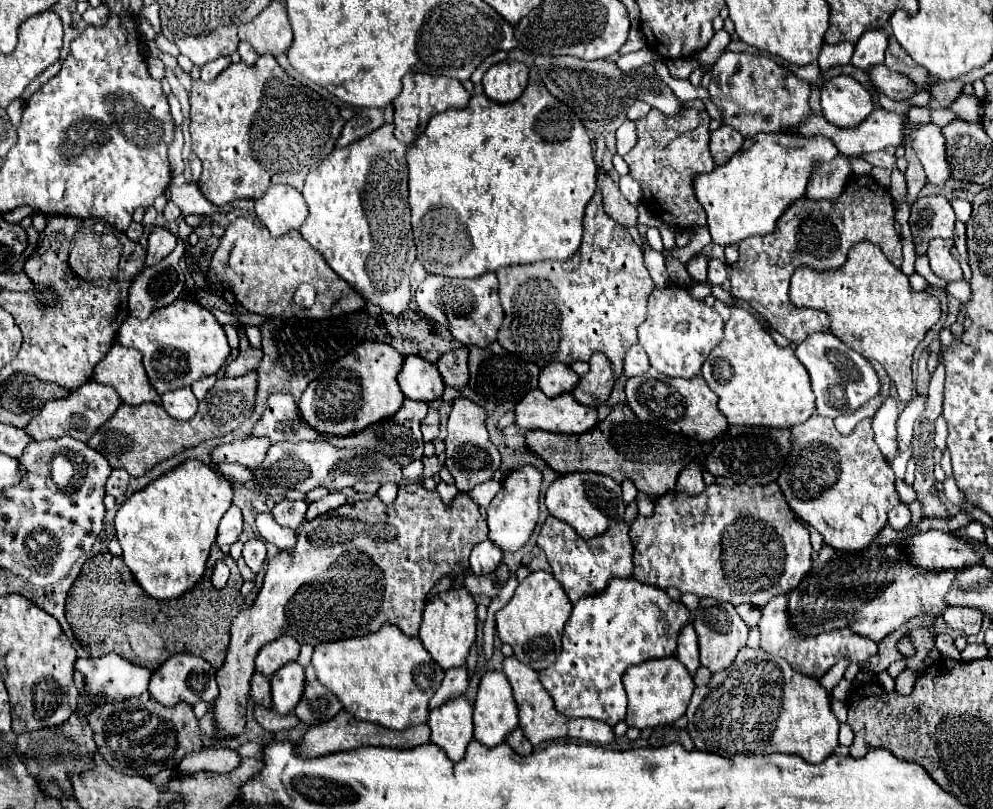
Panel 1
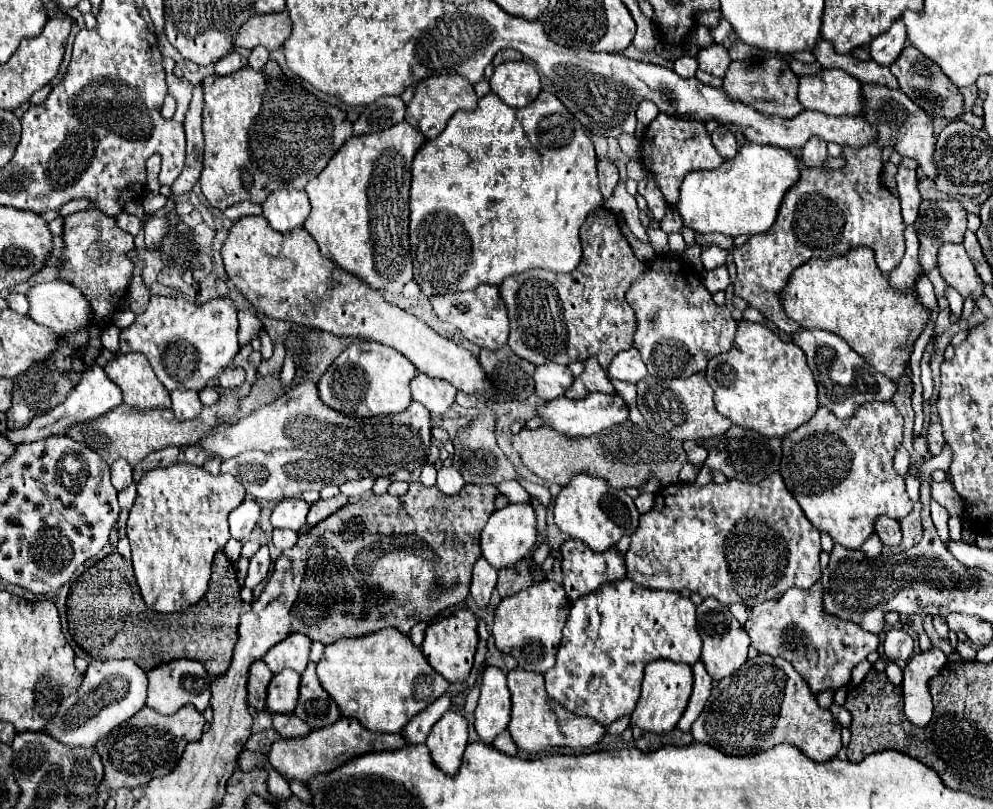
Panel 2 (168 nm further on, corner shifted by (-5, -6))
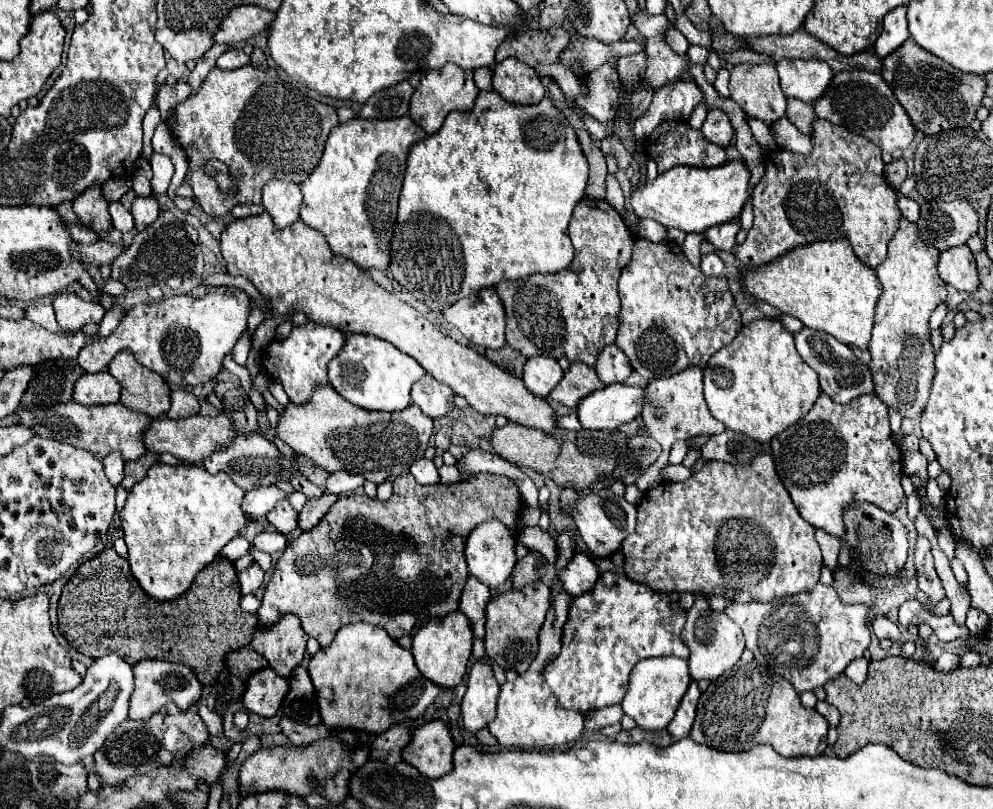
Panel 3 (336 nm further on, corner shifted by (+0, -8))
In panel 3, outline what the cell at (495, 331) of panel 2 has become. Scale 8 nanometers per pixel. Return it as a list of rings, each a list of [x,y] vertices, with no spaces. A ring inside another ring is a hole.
[[[482,288],[454,302],[450,308],[442,310],[442,316],[476,346],[498,350],[506,344],[504,306],[494,288]]]

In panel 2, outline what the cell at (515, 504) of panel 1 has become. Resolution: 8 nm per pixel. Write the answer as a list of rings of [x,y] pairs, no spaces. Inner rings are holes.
[[[509,504],[503,510],[495,510],[487,520],[487,526],[481,532],[481,556],[495,568],[503,570],[513,566],[515,562],[523,560],[531,546],[537,542],[537,528],[535,528],[535,512],[531,504]]]

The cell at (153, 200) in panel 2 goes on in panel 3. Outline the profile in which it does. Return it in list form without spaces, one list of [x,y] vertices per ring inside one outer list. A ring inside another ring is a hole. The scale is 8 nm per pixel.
[[[138,172],[138,174],[134,174],[134,184],[132,184],[132,190],[138,194],[138,196],[150,196],[150,192],[152,192],[152,188],[150,188],[150,182],[148,182],[148,178],[142,174],[142,172]]]

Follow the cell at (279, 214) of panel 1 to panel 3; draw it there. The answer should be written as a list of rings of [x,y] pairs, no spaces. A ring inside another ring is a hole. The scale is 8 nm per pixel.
[[[272,180],[262,192],[262,206],[272,216],[276,228],[286,228],[298,220],[302,194],[298,184]]]

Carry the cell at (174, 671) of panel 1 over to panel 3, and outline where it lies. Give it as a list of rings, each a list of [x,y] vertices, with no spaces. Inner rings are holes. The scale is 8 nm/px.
[[[142,660],[134,664],[136,674],[136,690],[130,700],[130,718],[134,720],[146,720],[152,714],[158,712],[168,702],[174,702],[182,712],[186,712],[190,706],[196,706],[202,698],[202,682],[198,680],[196,672],[186,664],[172,664],[172,662],[160,662],[160,660]]]

